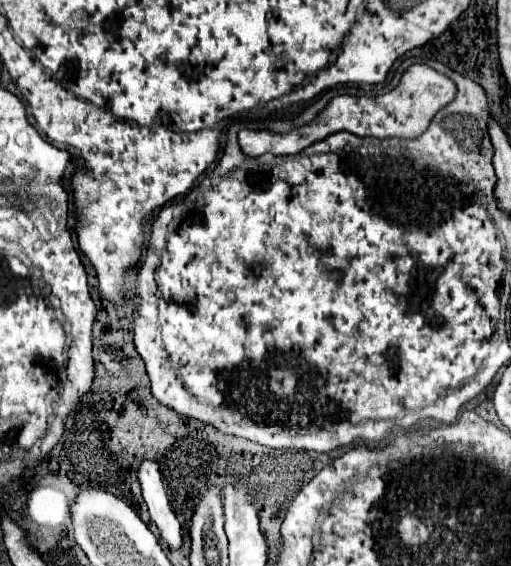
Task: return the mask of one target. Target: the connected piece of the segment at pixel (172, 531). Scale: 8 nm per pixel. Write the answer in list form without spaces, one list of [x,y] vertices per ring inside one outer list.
[[[143,459],[139,469],[137,469],[137,477],[143,489],[143,499],[149,507],[151,513],[151,521],[157,525],[161,539],[165,539],[165,543],[171,549],[179,549],[181,545],[181,525],[169,505],[163,481],[161,481],[161,473],[159,473],[159,465],[151,459]]]

